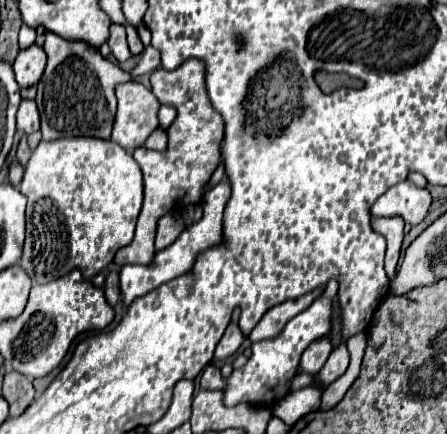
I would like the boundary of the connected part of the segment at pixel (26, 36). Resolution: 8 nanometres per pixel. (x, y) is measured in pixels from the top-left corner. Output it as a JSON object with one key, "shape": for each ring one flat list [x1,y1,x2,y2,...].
{"shape":[[23,25,21,27,21,33,19,33,19,47,21,49,25,49,25,47,29,47,29,45,33,45,35,43,35,29,31,29,29,25]]}

